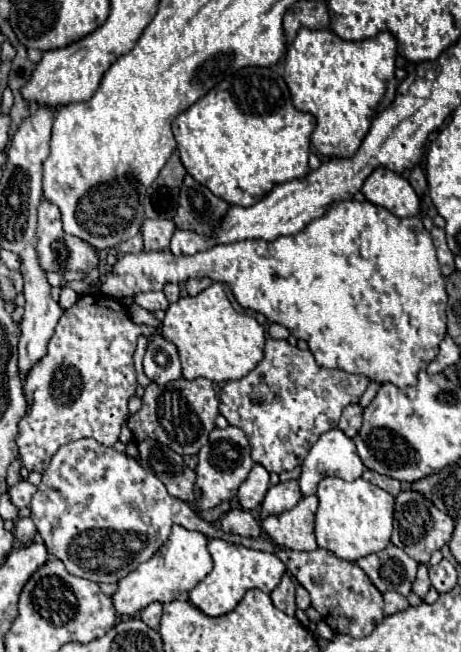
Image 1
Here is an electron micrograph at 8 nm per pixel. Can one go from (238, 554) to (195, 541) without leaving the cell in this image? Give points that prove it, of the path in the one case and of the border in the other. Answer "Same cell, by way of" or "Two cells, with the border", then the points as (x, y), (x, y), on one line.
Two cells, with the border (187, 598), (188, 593), (213, 569), (213, 559), (208, 549), (208, 539)

